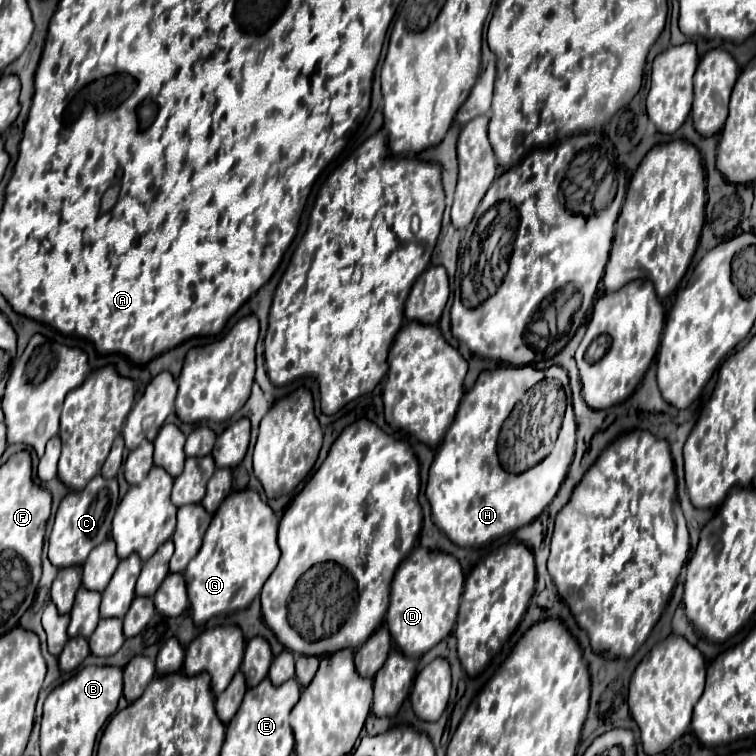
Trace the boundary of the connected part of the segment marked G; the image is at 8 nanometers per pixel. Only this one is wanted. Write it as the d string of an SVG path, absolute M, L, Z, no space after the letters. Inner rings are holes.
M254 489L230 493L214 513L204 535L204 545L184 571L190 611L196 625L224 611L246 609L276 569L280 547L276 543L278 517Z

